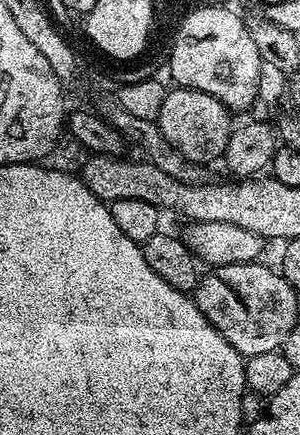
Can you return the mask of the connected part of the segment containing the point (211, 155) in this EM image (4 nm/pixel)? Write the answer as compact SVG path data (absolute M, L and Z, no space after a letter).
M171 87L164 98L164 106L160 106L160 114L156 121L160 134L172 142L172 146L185 160L205 166L213 160L221 161L226 154L230 141L232 123L231 109L225 108L212 94L204 94L195 88Z

